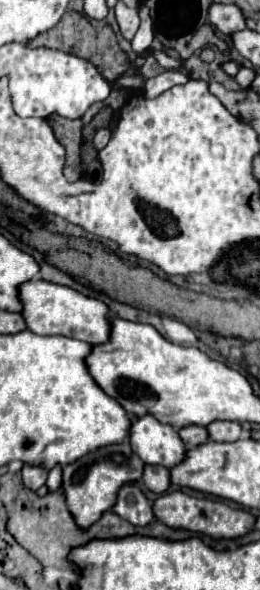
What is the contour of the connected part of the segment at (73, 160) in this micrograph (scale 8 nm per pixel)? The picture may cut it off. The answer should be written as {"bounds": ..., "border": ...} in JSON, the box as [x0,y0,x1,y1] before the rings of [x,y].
{"bounds":[48,103,104,181],"border":[[[94,103],[84,117],[80,119],[64,119],[60,115],[52,115],[48,123],[52,123],[52,131],[56,139],[64,145],[66,149],[66,163],[64,163],[64,177],[68,181],[76,181],[82,173],[80,167],[80,137],[82,137],[82,127],[92,121],[92,117],[104,107],[104,103]]]}

